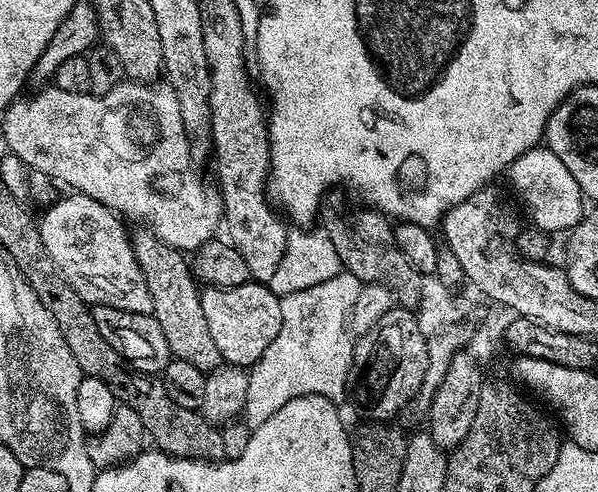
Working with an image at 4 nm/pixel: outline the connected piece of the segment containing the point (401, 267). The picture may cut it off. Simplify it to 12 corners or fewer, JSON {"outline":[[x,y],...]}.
{"outline":[[331,191],[321,229],[342,268],[414,310],[424,274],[387,214]]}

